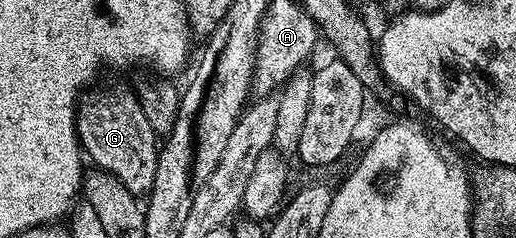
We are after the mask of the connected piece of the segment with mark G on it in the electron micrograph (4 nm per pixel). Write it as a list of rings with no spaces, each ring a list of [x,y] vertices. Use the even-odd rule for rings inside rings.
[[[117,87],[114,91],[97,91],[88,95],[77,104],[77,140],[84,154],[93,158],[94,168],[114,175],[133,195],[148,196],[155,181],[159,136],[147,122],[136,94]]]

